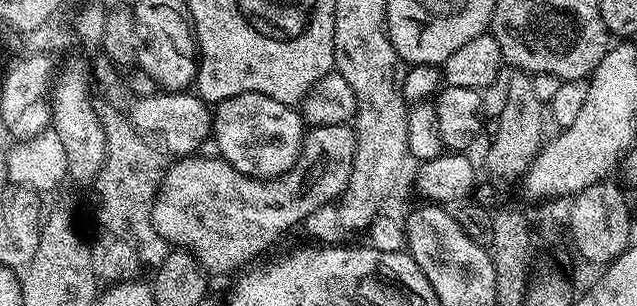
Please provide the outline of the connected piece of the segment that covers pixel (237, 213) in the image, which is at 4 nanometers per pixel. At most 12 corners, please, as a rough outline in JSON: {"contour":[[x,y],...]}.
{"contour":[[351,124],[307,130],[288,173],[167,166],[156,233],[235,274],[343,198]]}

